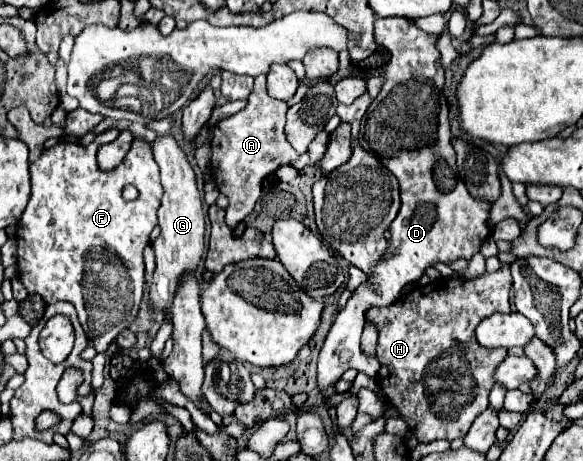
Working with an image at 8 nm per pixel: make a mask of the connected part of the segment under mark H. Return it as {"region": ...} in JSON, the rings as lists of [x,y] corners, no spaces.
{"region":[[[502,264],[494,274],[482,274],[480,278],[440,278],[428,286],[418,286],[408,294],[400,296],[386,308],[366,310],[366,322],[374,324],[380,332],[378,338],[378,384],[388,402],[400,410],[408,428],[416,434],[418,442],[432,442],[444,438],[448,442],[464,438],[474,418],[488,408],[488,394],[494,386],[492,370],[500,360],[506,358],[506,350],[488,350],[478,344],[474,330],[480,320],[496,314],[510,312],[510,290],[512,274],[510,266]]]}

